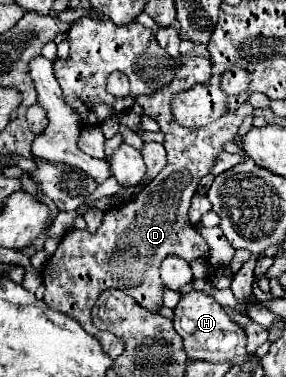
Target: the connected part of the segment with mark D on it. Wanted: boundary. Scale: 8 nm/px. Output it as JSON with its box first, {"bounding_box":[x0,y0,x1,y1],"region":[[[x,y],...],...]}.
{"bounding_box":[41,58,253,358],"region":[[[191,58],[187,64],[177,68],[175,80],[163,90],[151,96],[137,96],[137,104],[143,106],[145,114],[159,122],[161,132],[165,134],[165,150],[167,164],[153,178],[153,182],[131,202],[113,208],[105,214],[101,228],[95,234],[87,230],[71,230],[61,240],[57,252],[49,258],[47,266],[41,270],[41,278],[45,284],[45,302],[81,322],[81,326],[99,338],[105,350],[113,350],[113,358],[117,358],[125,350],[125,342],[121,342],[113,332],[105,332],[93,326],[91,308],[95,306],[99,294],[109,288],[123,290],[143,308],[157,314],[163,306],[165,284],[159,276],[161,262],[167,256],[177,256],[187,262],[209,256],[209,246],[203,236],[189,226],[187,210],[193,194],[197,192],[199,180],[209,174],[215,158],[223,152],[223,142],[233,140],[241,122],[253,112],[249,102],[241,104],[239,110],[221,116],[217,122],[189,130],[175,122],[173,112],[169,110],[169,100],[177,92],[187,90],[195,84],[205,83],[211,77],[212,63],[205,58]]]}

